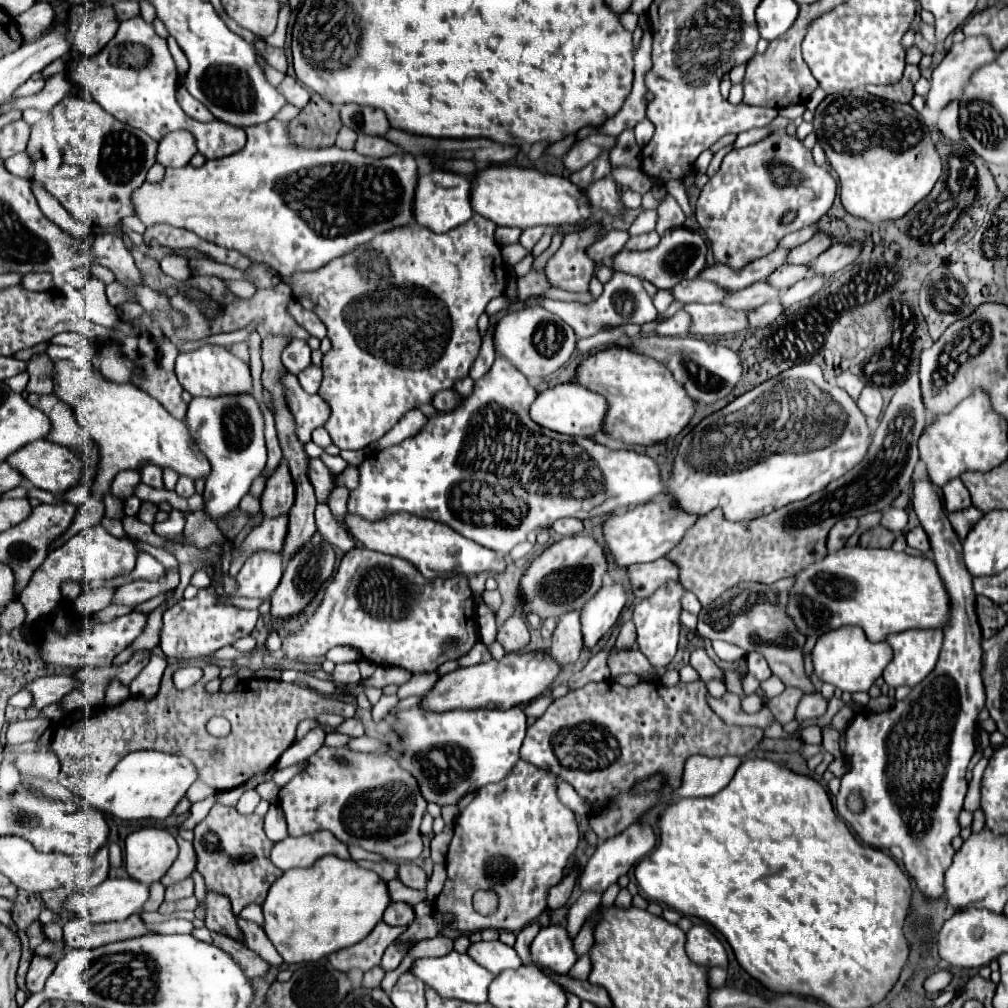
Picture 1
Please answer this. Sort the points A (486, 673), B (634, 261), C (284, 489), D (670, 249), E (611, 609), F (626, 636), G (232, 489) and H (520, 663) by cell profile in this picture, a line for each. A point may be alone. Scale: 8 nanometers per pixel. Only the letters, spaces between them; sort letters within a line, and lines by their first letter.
A H
B D
C
E
F
G

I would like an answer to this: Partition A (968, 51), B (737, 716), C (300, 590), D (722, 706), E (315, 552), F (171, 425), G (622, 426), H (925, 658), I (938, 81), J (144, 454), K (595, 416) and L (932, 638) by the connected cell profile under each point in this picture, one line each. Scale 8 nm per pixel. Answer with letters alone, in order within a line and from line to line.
A I
B D
C E
F J
G
H L
K

